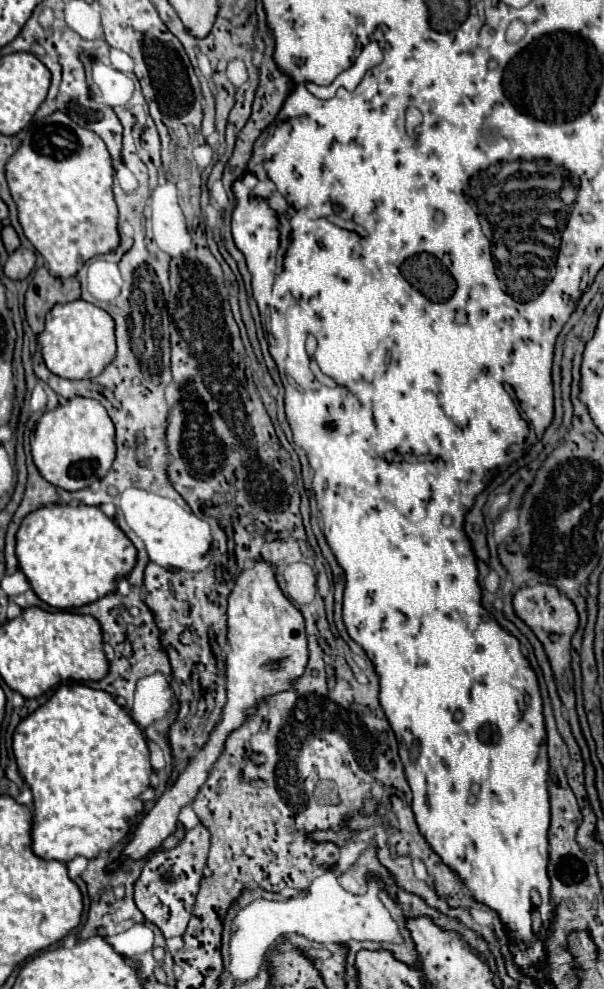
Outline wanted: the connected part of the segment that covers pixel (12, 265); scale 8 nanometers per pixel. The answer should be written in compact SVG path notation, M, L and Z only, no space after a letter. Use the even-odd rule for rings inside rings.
M19 247L17 251L13 251L3 267L3 273L9 277L9 279L25 279L29 277L29 273L33 271L35 267L35 253L29 251L29 249L23 249Z

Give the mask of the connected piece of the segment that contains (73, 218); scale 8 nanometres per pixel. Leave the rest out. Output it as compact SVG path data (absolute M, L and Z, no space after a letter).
M61 111L49 115L49 119L33 121L27 129L23 145L7 161L7 183L19 209L19 223L25 237L45 257L53 277L75 277L85 261L95 255L111 253L121 245L117 231L119 211L113 199L113 175L111 155L103 139L93 131L79 127Z

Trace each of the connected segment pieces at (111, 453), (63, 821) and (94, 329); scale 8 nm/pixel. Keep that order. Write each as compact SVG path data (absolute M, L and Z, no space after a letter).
M73 397L65 405L43 413L31 439L31 453L37 469L49 479L49 483L65 491L89 487L89 477L105 477L115 459L115 451L113 421L99 401L87 397Z
M63 683L45 705L41 705L35 713L31 713L27 719L23 719L19 723L19 727L15 729L15 735L13 735L13 753L15 753L15 759L17 759L17 765L19 765L23 779L29 783L29 787L33 791L33 813L35 813L35 817L33 817L31 837L33 837L33 851L41 859L55 859L55 861L63 861L63 863L71 861L77 855L93 859L101 851L109 851L113 845L117 845L129 833L129 823L135 821L135 817L143 811L143 801L139 797L147 787L151 787L151 773L153 773L153 769L149 765L149 747L147 747L147 741L145 741L141 727L115 701L115 697L105 693L105 691L91 689L91 687L79 685L79 683Z
M83 299L57 305L47 315L45 331L39 335L47 367L63 379L93 379L115 359L115 321L113 317Z

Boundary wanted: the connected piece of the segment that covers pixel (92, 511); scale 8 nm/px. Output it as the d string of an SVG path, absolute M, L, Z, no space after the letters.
M51 504L21 521L17 559L39 599L57 609L71 609L115 593L117 579L127 577L137 563L137 549L99 507Z

